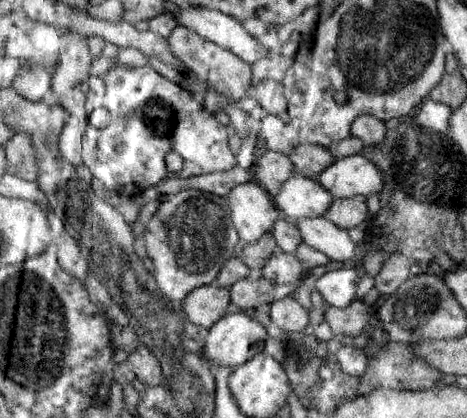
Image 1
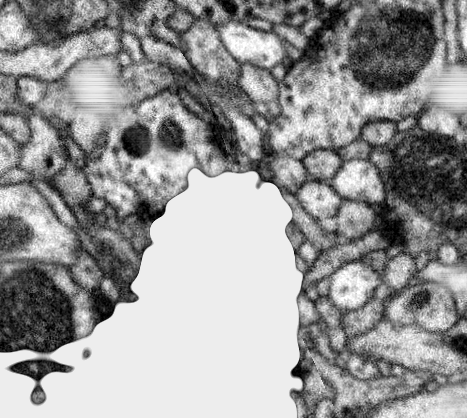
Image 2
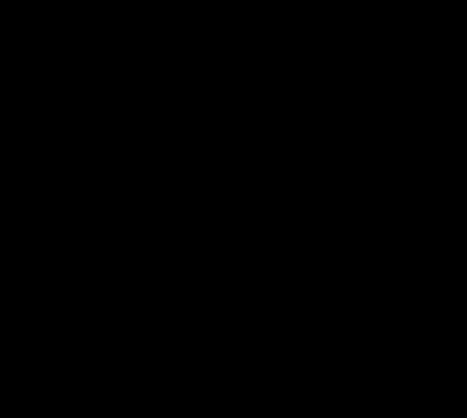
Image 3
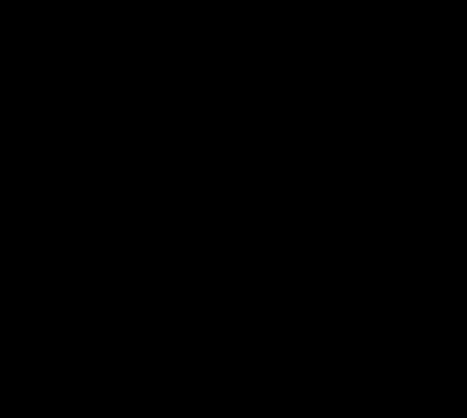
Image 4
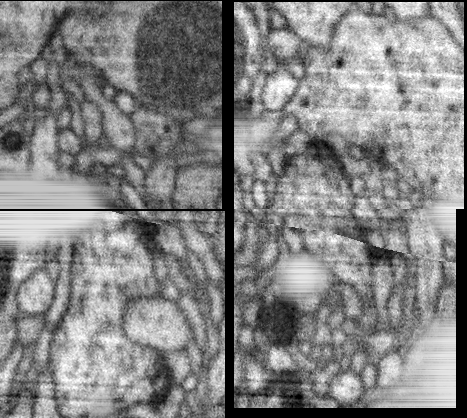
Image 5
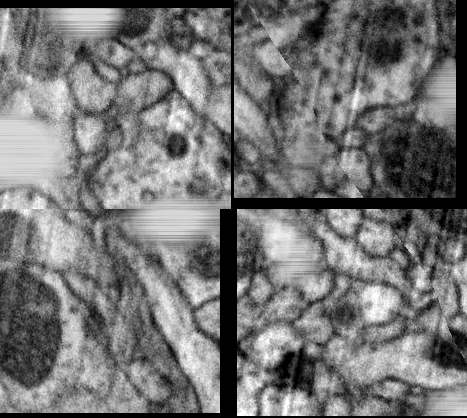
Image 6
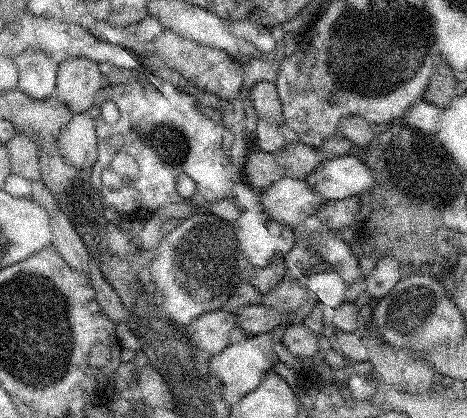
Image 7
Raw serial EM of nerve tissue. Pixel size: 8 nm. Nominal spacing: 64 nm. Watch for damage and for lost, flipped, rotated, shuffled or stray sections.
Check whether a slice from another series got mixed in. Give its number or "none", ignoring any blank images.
5

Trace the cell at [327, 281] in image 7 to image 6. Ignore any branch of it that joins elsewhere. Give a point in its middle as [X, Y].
[379, 304]

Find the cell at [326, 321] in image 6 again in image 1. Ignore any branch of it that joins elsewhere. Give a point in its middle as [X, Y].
[288, 314]

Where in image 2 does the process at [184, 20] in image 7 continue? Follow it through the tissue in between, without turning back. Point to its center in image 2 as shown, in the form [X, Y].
[265, 49]

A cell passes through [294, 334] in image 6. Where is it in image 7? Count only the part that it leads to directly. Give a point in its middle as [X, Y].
[237, 371]

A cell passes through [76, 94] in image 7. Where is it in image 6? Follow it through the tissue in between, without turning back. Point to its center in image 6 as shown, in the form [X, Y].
[95, 95]

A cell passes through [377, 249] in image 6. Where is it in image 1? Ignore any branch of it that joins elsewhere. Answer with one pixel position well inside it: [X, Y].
[346, 214]

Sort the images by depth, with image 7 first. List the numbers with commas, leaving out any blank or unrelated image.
7, 1, 2, 6

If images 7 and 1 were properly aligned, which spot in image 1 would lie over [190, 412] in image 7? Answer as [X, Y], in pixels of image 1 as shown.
[178, 387]

